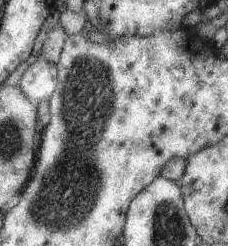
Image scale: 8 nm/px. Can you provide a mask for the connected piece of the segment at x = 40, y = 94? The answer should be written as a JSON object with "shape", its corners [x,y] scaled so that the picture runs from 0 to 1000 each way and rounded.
{"shape":[[[171,232],[96,305],[79,350],[158,427],[184,407],[215,411],[250,350],[250,264]]]}

